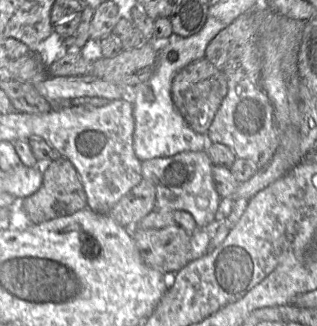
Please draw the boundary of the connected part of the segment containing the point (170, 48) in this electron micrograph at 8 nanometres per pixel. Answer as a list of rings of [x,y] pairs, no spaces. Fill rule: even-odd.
[[[208,16],[203,28],[189,37],[172,35],[166,41],[156,41],[159,45],[157,65],[148,81],[126,88],[124,100],[133,103],[135,128],[133,147],[137,158],[142,162],[157,157],[170,157],[185,151],[206,150],[208,135],[195,132],[175,107],[171,96],[174,76],[188,64],[205,57],[208,44],[227,26],[220,20]],[[147,94],[152,94],[149,100]]]

